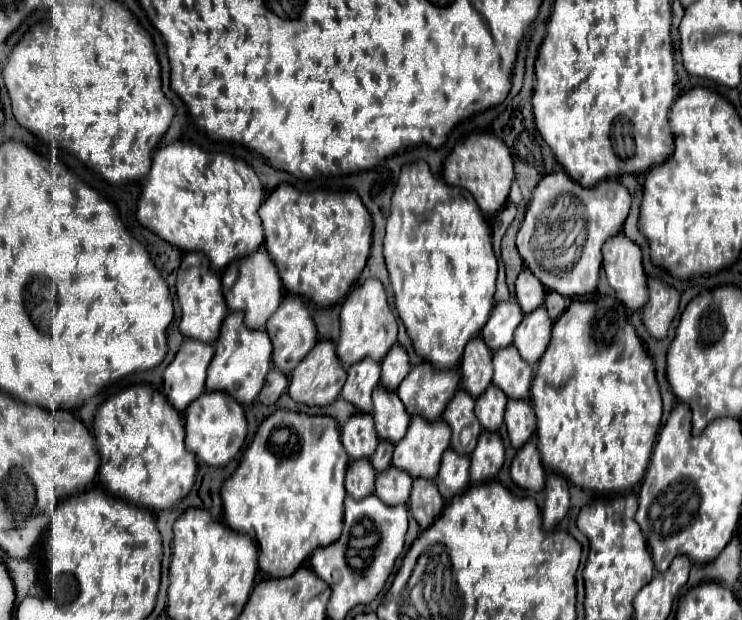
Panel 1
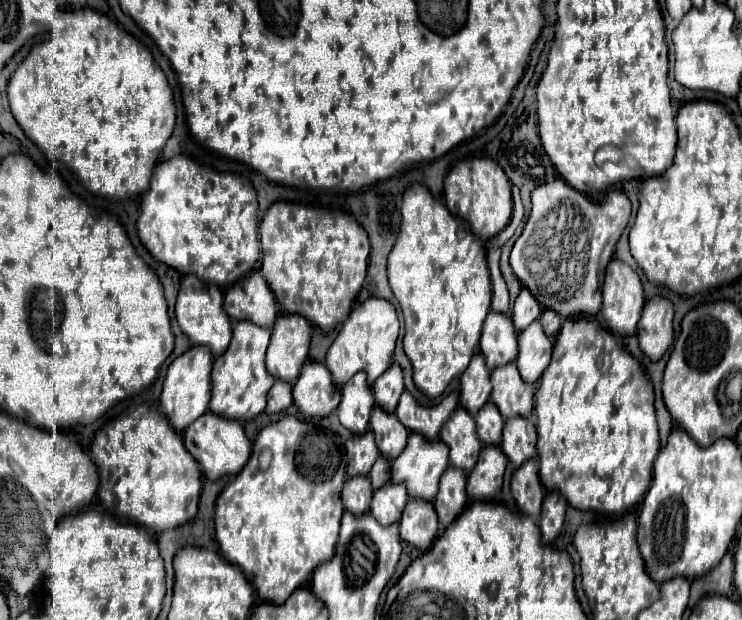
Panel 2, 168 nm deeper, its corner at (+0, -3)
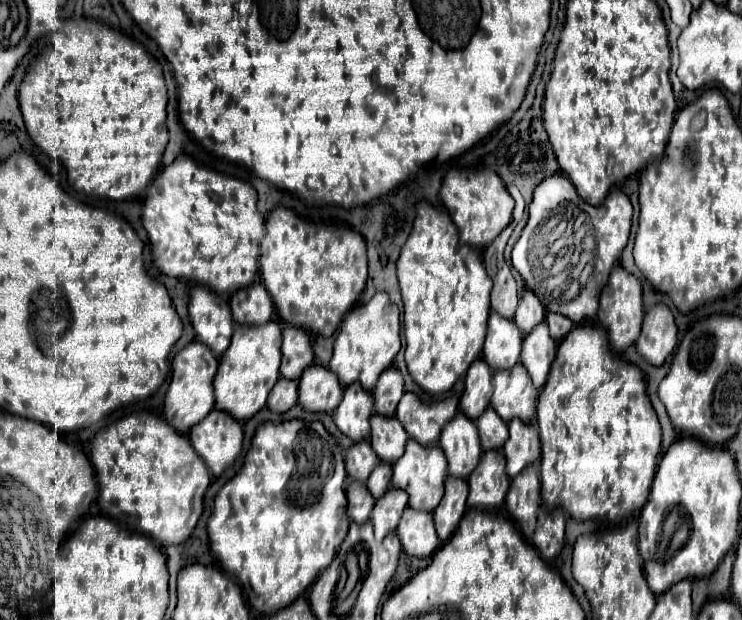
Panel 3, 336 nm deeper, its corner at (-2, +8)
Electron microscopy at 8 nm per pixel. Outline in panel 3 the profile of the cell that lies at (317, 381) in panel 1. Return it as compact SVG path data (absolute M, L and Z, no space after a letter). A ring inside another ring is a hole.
M311 365L299 379L299 405L311 413L331 413L343 399L343 387L335 373L321 365Z

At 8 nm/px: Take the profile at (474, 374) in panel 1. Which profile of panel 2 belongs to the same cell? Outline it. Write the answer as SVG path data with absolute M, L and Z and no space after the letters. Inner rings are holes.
M475 354L461 376L461 406L475 416L489 402L489 396L489 368L485 364L485 358L481 354Z

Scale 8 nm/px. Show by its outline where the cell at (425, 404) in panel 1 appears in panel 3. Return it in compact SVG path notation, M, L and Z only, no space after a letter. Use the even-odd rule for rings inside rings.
M405 393L397 405L397 419L407 431L409 439L421 445L435 445L443 427L455 417L459 409L457 395L451 395L443 401L425 405L415 393Z

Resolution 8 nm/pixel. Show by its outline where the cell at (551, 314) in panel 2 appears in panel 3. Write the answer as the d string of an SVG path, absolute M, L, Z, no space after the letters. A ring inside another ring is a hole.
M547 313L547 325L549 325L551 337L555 341L563 341L569 335L569 331L575 327L571 319L567 319L567 317L559 315L559 313Z

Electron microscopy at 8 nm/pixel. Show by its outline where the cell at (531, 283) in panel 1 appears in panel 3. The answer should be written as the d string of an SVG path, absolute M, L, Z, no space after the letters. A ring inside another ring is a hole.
M529 289L523 293L523 297L519 301L513 321L523 335L529 335L539 323L545 321L545 309L543 309L541 301L535 297L535 293L531 293Z

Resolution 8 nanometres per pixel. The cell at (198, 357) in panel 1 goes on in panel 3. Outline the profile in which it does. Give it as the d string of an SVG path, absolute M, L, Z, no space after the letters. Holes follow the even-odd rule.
M193 341L185 349L181 349L175 359L173 359L173 379L169 383L169 391L165 397L165 407L163 415L165 421L181 435L187 435L193 425L197 425L211 409L215 403L215 397L211 393L211 381L217 373L219 359L207 349L207 345Z

